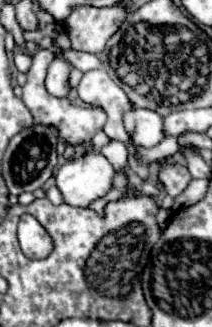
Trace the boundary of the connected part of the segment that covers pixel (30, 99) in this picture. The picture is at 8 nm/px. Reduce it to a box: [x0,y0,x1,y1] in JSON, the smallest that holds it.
[23,49,107,145]

